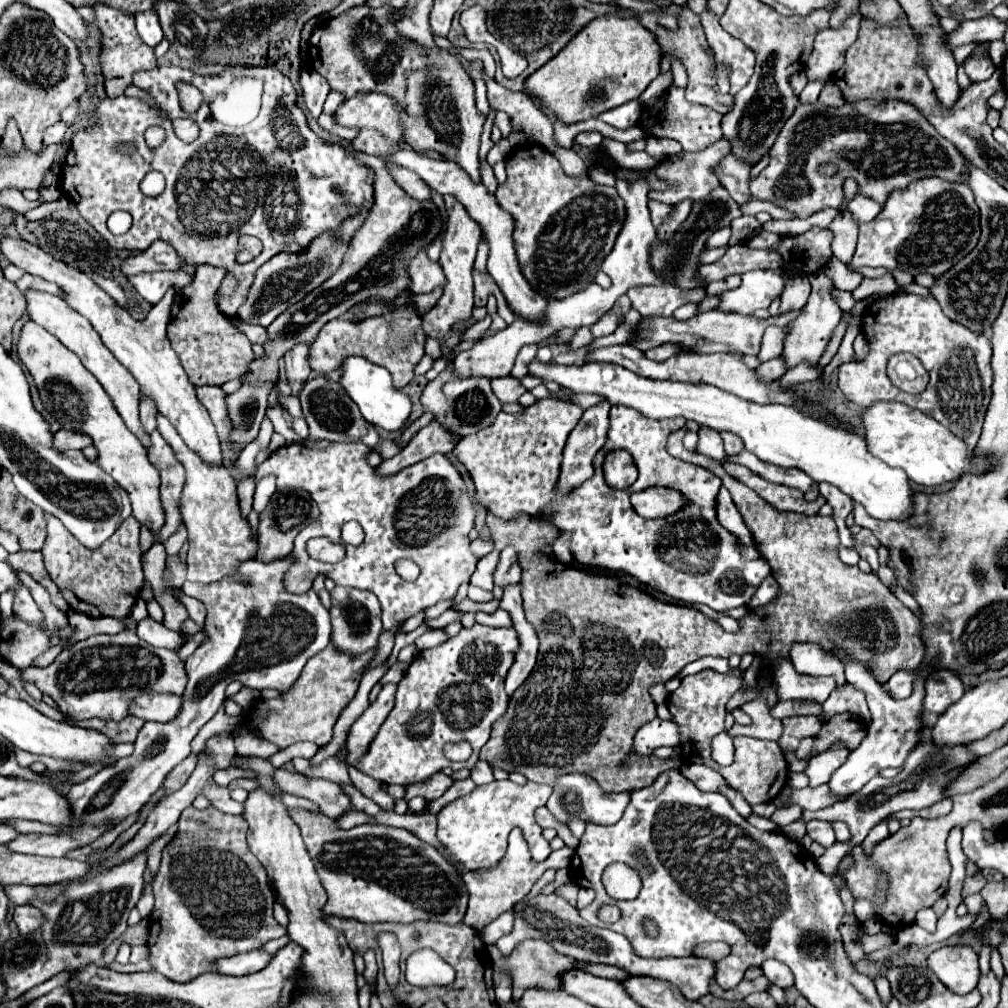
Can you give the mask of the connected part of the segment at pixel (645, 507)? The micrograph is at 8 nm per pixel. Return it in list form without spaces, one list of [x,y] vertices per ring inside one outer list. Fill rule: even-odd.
[[[664,486],[634,492],[630,500],[634,510],[644,518],[666,518],[682,510],[682,506],[686,506],[686,498],[682,492]]]

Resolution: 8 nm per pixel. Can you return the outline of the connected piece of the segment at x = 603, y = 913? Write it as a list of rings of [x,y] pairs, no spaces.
[[[602,906],[602,910],[598,912],[598,918],[602,922],[606,922],[606,924],[612,924],[612,922],[616,922],[620,918],[620,912],[618,912],[616,906]]]

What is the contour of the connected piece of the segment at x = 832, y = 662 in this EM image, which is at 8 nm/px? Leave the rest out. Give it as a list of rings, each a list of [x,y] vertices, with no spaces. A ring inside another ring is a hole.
[[[794,642],[790,646],[790,658],[798,672],[810,676],[834,676],[838,684],[844,684],[844,668],[838,662],[834,650],[828,650],[812,642]]]

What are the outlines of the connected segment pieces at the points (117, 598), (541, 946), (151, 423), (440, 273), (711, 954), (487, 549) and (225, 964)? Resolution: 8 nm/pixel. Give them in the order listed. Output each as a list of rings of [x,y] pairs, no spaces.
[[[44,514],[44,518],[48,526],[48,536],[42,548],[44,564],[56,586],[62,590],[66,602],[70,602],[70,606],[76,612],[82,612],[90,618],[112,616],[122,620],[128,628],[134,628],[136,622],[130,618],[130,608],[144,586],[144,576],[140,566],[142,552],[138,546],[140,524],[130,516],[102,546],[90,550],[84,548],[56,516]]]
[[[526,940],[526,942],[518,944],[512,950],[512,954],[508,954],[508,956],[500,954],[500,950],[496,946],[488,946],[488,958],[490,958],[494,970],[510,972],[514,998],[518,998],[518,994],[522,994],[522,990],[526,990],[526,986],[544,986],[546,990],[558,988],[558,974],[562,974],[562,970],[574,968],[574,960],[570,960],[568,956],[558,954],[544,940]]]
[[[144,396],[140,400],[140,422],[142,422],[146,434],[152,434],[156,430],[156,416],[154,416],[154,412],[156,412],[154,402],[150,402],[150,398]]]
[[[420,248],[418,254],[408,262],[408,280],[412,294],[426,294],[434,288],[446,286],[446,274],[438,262],[432,262],[426,254],[426,248]]]
[[[706,942],[706,944],[700,944],[694,950],[696,956],[706,956],[706,958],[712,958],[712,960],[720,960],[728,952],[730,952],[730,946],[726,946],[724,942]]]
[[[476,538],[472,542],[472,550],[474,550],[474,554],[478,554],[478,558],[484,558],[486,554],[490,554],[494,550],[494,540],[492,538]]]
[[[254,950],[246,954],[234,954],[230,958],[220,958],[218,962],[214,962],[214,970],[226,976],[246,976],[262,970],[262,966],[266,966],[268,960],[270,960],[270,954],[262,950]]]

